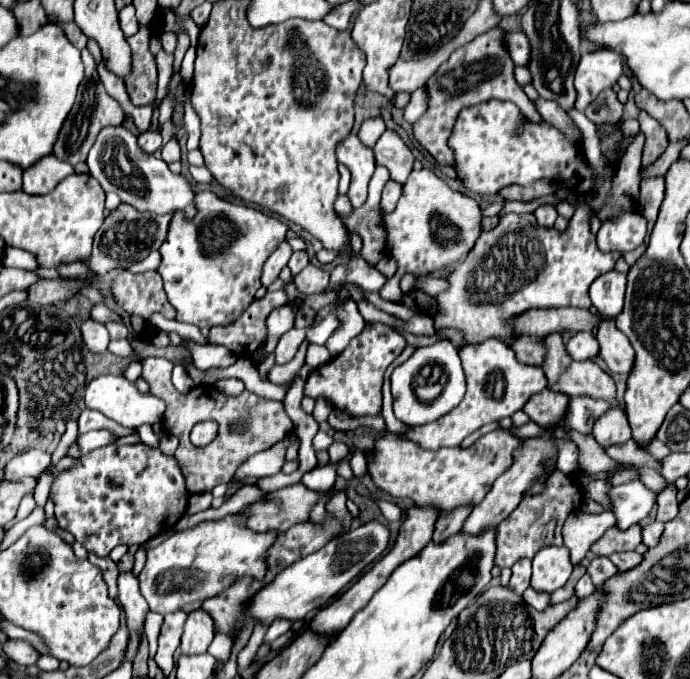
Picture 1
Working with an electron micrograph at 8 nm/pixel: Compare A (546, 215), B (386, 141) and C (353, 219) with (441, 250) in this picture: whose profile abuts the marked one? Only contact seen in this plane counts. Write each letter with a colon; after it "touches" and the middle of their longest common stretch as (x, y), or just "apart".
A: apart
B: touches (408, 177)
C: touches (385, 231)

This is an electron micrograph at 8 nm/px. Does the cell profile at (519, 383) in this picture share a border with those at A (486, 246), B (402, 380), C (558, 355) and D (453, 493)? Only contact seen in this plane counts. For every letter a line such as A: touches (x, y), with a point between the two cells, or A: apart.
A: touches (508, 348)
B: touches (462, 397)
C: touches (546, 377)
D: touches (428, 448)

